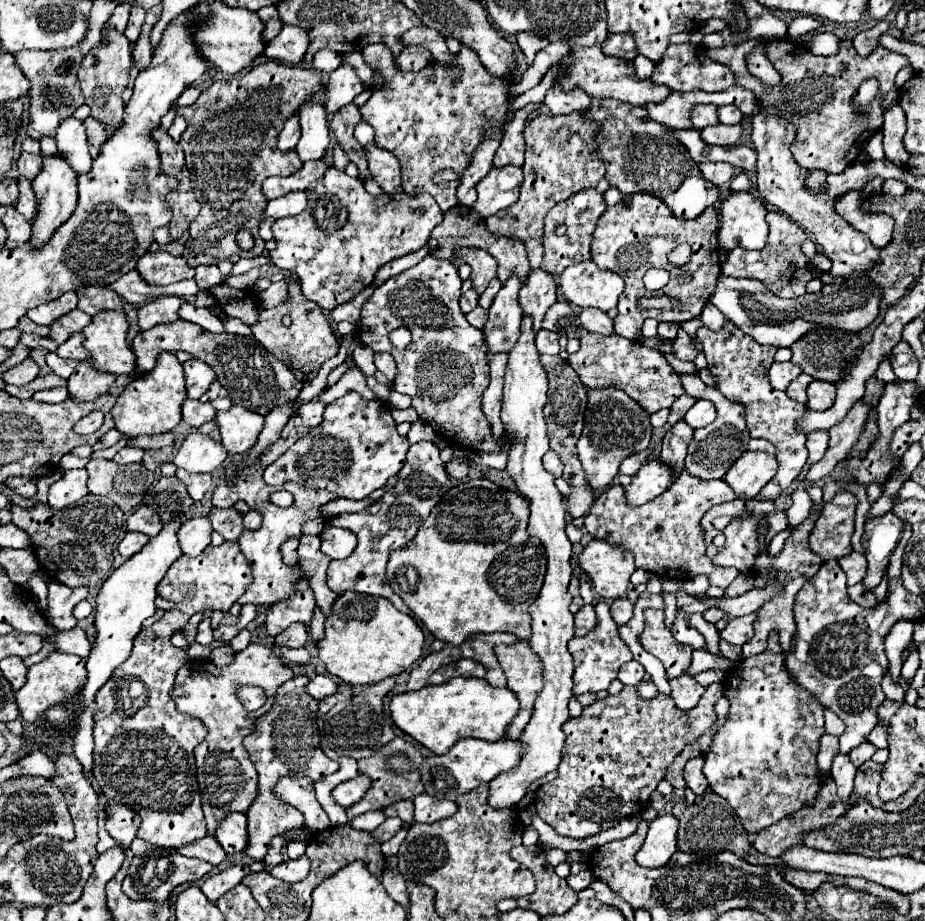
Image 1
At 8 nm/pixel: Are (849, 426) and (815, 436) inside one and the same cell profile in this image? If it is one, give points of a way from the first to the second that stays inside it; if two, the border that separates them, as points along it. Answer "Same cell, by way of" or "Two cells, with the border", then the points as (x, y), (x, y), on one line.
Two cells, with the border (810, 466), (820, 461), (820, 459), (822, 459), (822, 457), (824, 456), (824, 453), (826, 452), (826, 449), (829, 445), (829, 431)

